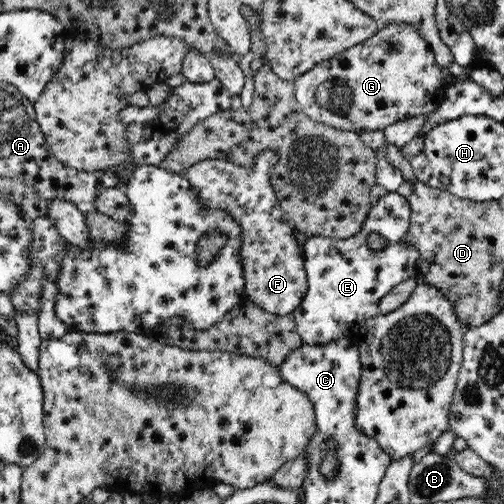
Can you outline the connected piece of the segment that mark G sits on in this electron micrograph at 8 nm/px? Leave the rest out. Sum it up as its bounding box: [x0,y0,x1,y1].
[295,22,455,135]

